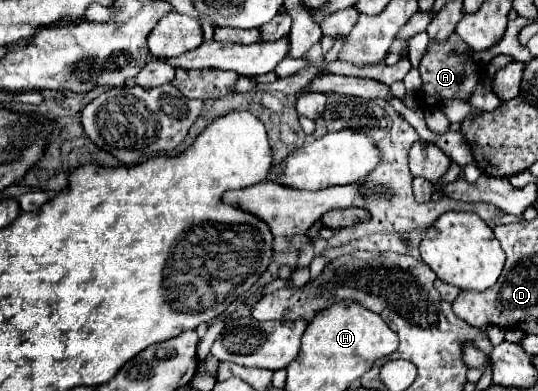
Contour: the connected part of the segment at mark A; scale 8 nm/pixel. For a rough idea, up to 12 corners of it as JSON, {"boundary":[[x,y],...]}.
{"boundary":[[457,34],[429,42],[419,64],[427,108],[469,100],[481,64],[453,54],[469,46]]}

